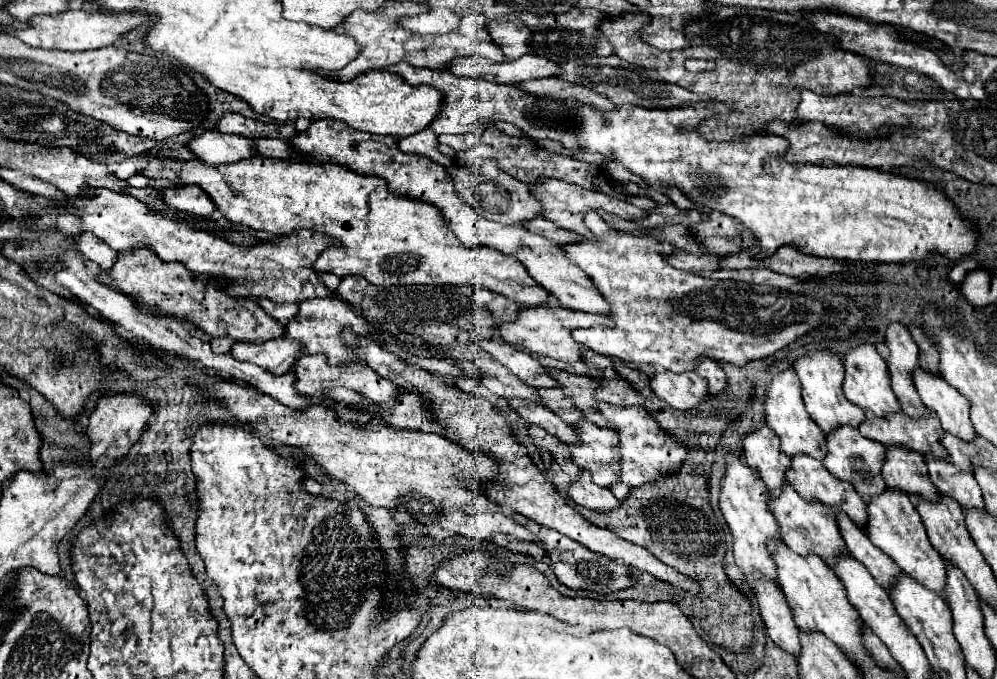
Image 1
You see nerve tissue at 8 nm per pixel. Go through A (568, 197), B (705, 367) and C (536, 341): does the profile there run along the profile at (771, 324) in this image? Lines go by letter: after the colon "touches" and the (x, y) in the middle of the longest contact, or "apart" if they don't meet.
A: touches (587, 224)
B: touches (709, 359)
C: touches (591, 327)

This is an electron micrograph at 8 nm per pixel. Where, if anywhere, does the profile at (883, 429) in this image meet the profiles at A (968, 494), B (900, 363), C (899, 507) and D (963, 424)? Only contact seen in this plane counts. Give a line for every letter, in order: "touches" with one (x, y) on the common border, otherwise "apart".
A: touches (935, 456)
B: touches (914, 417)
C: apart
D: touches (938, 419)

